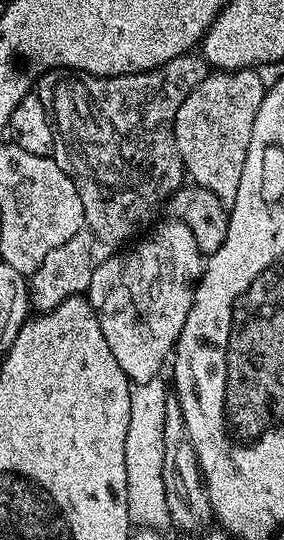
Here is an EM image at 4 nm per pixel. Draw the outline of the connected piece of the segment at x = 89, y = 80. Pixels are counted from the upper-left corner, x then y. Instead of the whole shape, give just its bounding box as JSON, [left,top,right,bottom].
[30,53,209,312]

